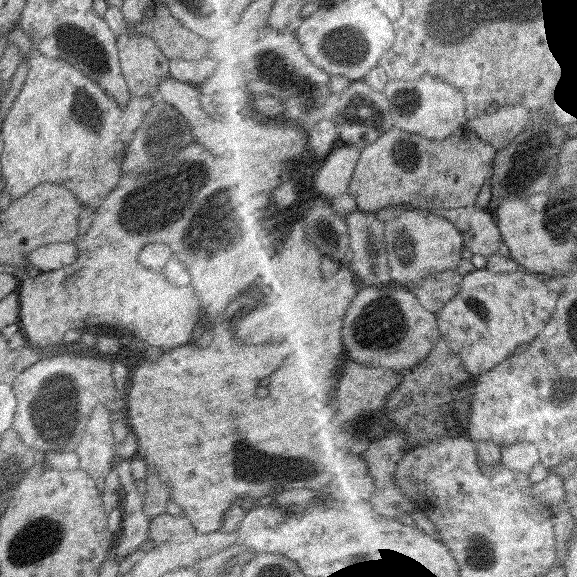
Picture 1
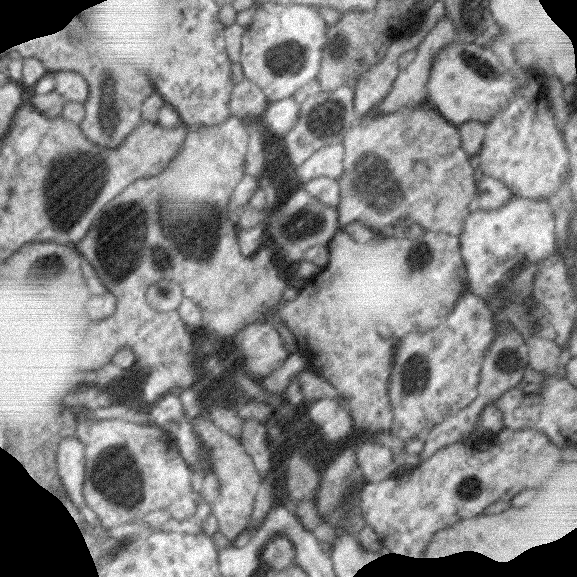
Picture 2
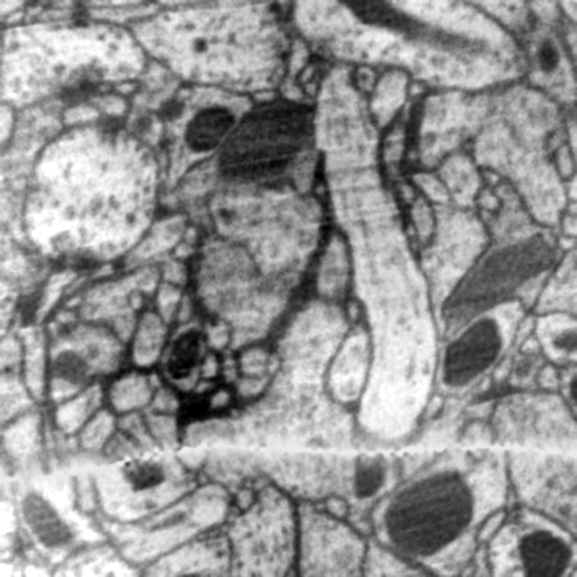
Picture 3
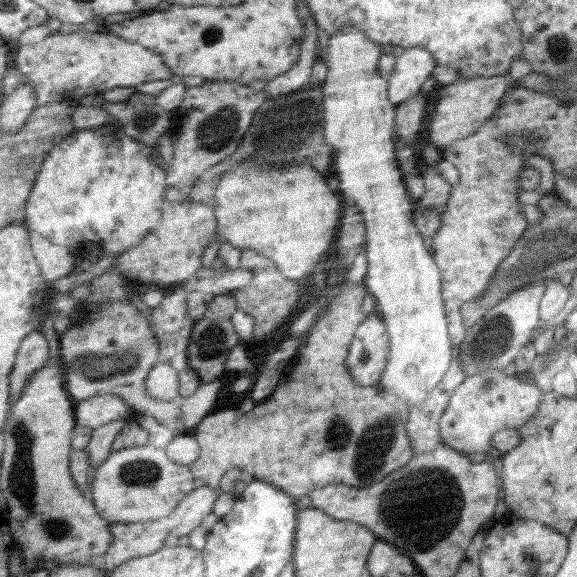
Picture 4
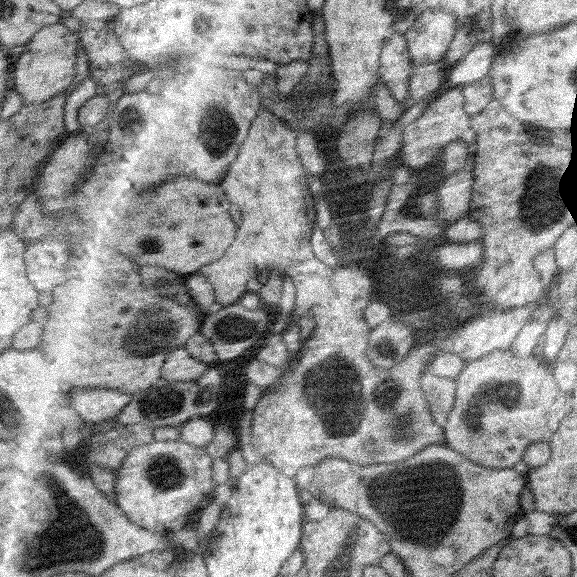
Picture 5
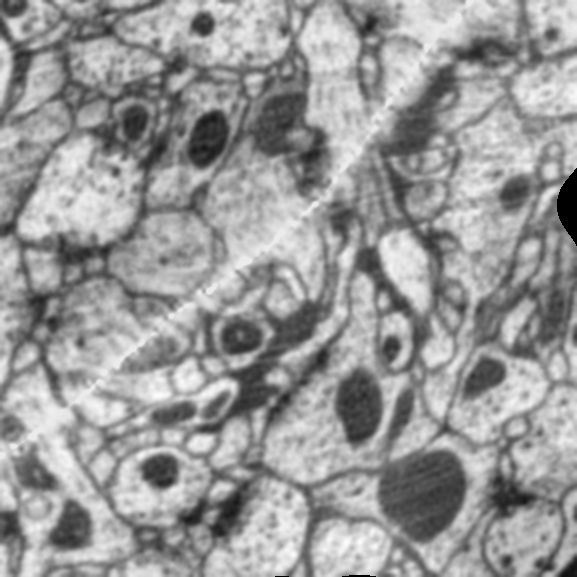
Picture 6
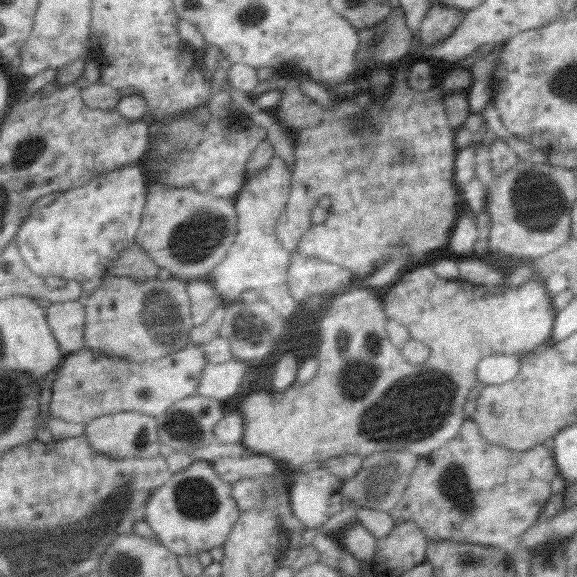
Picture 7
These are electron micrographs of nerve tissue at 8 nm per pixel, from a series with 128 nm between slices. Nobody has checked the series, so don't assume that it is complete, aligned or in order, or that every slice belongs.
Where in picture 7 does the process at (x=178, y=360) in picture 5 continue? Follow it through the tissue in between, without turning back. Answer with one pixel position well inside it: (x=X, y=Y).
(x=219, y=381)

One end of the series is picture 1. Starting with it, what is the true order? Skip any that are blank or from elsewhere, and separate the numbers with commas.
1, 7, 2, 5, 6, 4, 3

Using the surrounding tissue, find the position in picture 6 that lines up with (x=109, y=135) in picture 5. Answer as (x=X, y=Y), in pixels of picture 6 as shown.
(x=110, y=135)

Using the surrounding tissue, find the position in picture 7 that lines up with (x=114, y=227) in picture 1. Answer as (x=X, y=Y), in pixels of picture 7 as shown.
(x=458, y=388)

